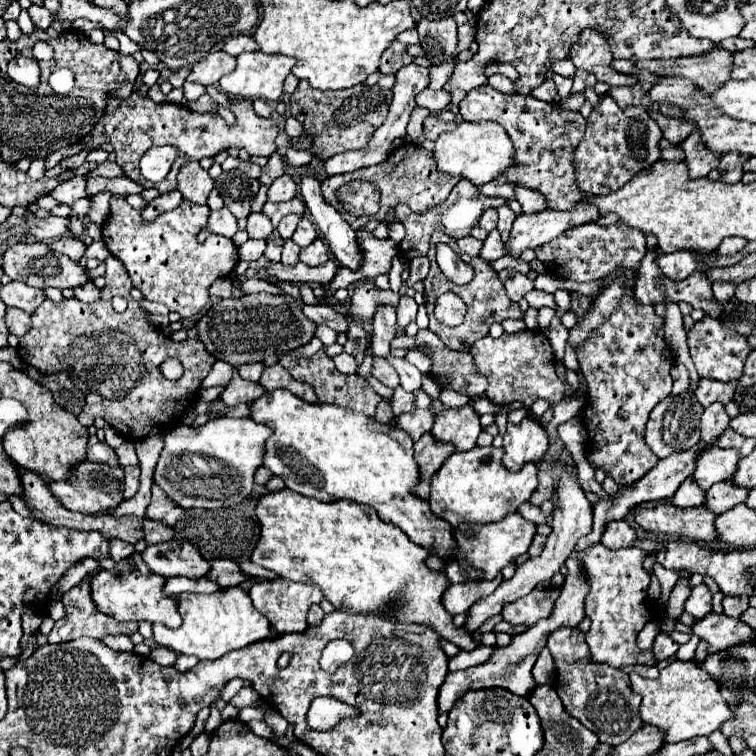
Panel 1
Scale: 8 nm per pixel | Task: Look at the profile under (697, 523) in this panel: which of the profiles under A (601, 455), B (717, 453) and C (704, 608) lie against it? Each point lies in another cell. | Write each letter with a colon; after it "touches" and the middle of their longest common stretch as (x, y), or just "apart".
A: apart
B: apart
C: apart

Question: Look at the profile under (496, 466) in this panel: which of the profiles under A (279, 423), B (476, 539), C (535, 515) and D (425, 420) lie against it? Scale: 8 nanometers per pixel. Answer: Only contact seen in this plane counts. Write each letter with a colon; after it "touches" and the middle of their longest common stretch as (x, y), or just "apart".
A: touches (438, 515)
B: touches (487, 522)
C: touches (522, 503)
D: apart

